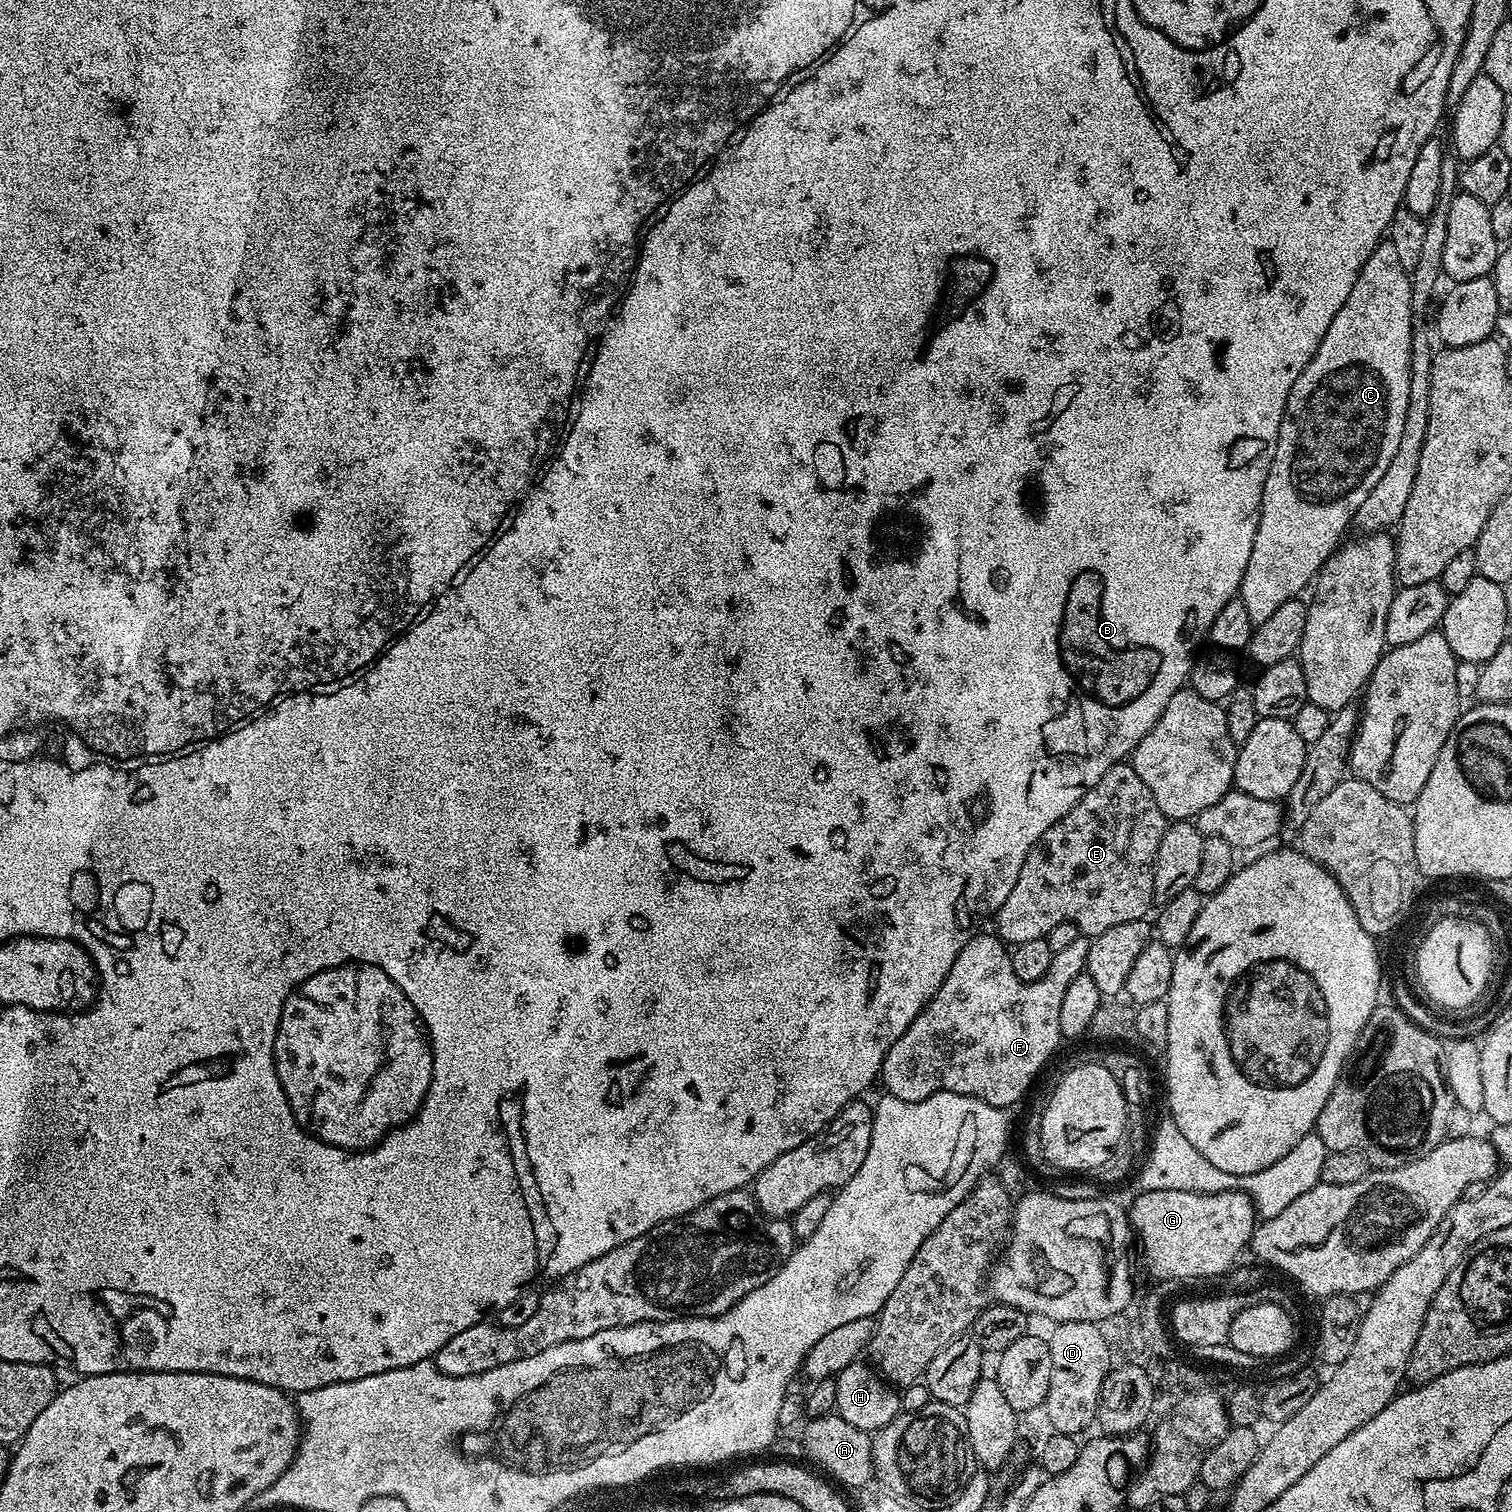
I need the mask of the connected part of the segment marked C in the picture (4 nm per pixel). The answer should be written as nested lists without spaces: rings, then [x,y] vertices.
[[[1382,242],[1366,258],[1366,266],[1358,274],[1358,282],[1354,282],[1354,290],[1350,290],[1350,298],[1342,302],[1342,310],[1334,314],[1334,322],[1330,322],[1330,330],[1326,330],[1326,338],[1322,338],[1322,346],[1310,358],[1306,370],[1298,374],[1298,382],[1290,390],[1286,398],[1286,410],[1282,418],[1282,426],[1278,430],[1278,442],[1276,453],[1272,459],[1272,465],[1266,478],[1266,486],[1260,503],[1260,525],[1254,534],[1254,550],[1250,550],[1250,562],[1246,562],[1246,574],[1240,583],[1238,598],[1246,606],[1253,625],[1266,622],[1278,606],[1287,600],[1295,600],[1301,595],[1304,587],[1315,581],[1324,563],[1331,558],[1338,545],[1345,539],[1344,531],[1350,528],[1355,518],[1355,512],[1370,495],[1370,490],[1378,486],[1382,474],[1386,472],[1387,466],[1394,459],[1394,454],[1401,445],[1402,430],[1405,429],[1406,412],[1410,403],[1410,360],[1411,360],[1411,336],[1412,336],[1412,310],[1411,310],[1411,278],[1409,273],[1402,266],[1394,246]]]

